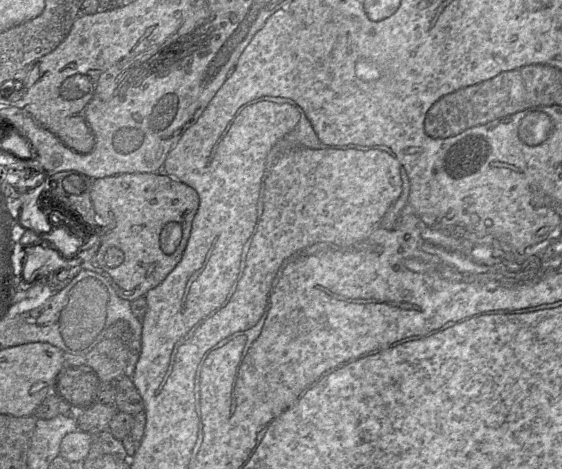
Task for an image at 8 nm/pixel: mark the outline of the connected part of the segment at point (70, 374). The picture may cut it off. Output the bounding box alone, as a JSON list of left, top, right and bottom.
[56,366,100,410]

